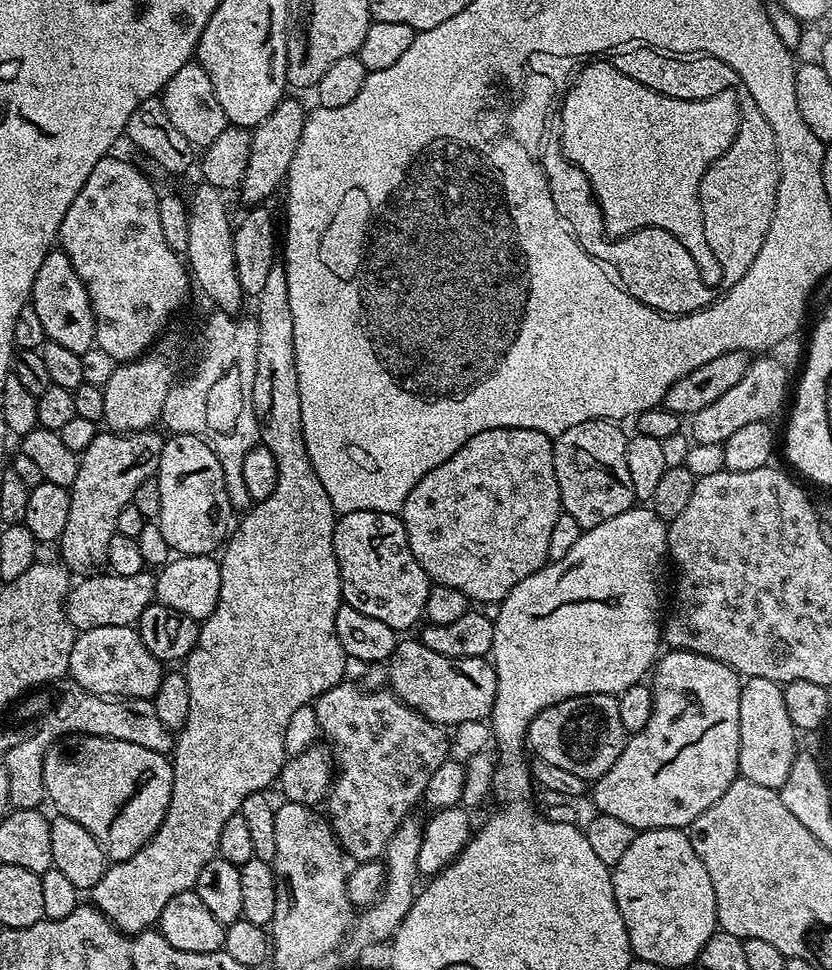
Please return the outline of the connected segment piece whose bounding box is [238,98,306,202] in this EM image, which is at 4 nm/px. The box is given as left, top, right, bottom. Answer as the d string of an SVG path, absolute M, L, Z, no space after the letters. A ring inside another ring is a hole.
M285 98L279 106L252 132L250 142L250 162L246 162L246 174L242 178L238 192L248 202L264 202L267 196L276 192L276 187L283 185L288 179L288 167L294 162L294 150L298 150L300 135L304 129L306 108L296 100Z

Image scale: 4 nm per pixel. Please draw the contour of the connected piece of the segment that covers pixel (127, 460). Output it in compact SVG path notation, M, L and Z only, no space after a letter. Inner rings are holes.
M100 430L94 442L79 453L78 474L70 489L70 515L58 541L59 559L69 573L92 574L107 565L106 550L116 533L118 514L132 503L134 490L159 472L164 441L165 437L156 430L125 433Z

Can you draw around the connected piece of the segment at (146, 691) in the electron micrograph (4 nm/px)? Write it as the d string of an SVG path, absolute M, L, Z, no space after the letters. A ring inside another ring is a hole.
M98 626L98 630L86 630L77 635L74 650L70 650L68 676L76 679L77 689L92 692L95 696L152 700L160 689L165 671L165 665L146 650L146 642L142 642L139 631L132 626Z

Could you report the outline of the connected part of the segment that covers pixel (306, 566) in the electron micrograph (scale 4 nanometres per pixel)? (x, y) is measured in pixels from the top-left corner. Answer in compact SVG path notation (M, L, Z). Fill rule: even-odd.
M276 262L270 270L270 275L266 281L266 290L255 297L256 313L254 319L258 326L258 358L254 366L254 386L252 387L252 405L256 421L260 427L259 443L274 454L274 462L278 462L278 486L274 494L265 500L257 500L243 513L244 521L240 525L237 523L231 529L223 549L224 556L219 557L220 573L222 574L222 586L220 587L220 597L218 606L200 624L200 637L196 643L196 649L188 655L188 659L183 661L182 671L186 678L186 686L190 694L190 706L188 707L188 721L183 728L179 729L178 735L174 740L174 747L170 753L172 761L172 793L170 794L170 806L166 810L166 818L162 818L162 826L153 834L152 839L134 854L125 860L117 860L109 863L105 867L102 878L90 889L92 896L91 903L103 916L120 931L129 934L147 932L159 921L162 914L162 906L174 898L174 894L182 894L195 889L198 882L198 874L202 874L202 866L206 862L217 859L218 856L218 837L222 835L222 825L228 819L239 813L242 802L255 792L264 792L268 787L275 785L280 778L280 772L284 768L286 753L284 753L284 743L288 740L288 727L292 724L292 719L303 710L304 707L311 705L326 690L330 690L335 684L341 683L345 679L344 647L336 633L336 615L342 603L340 595L340 571L338 562L334 554L334 530L338 514L330 502L330 494L319 480L317 472L314 471L314 462L310 462L310 454L306 450L306 438L302 430L302 394L298 390L298 366L294 358L294 314L290 311L290 294L288 293L288 283L284 273L283 263Z

